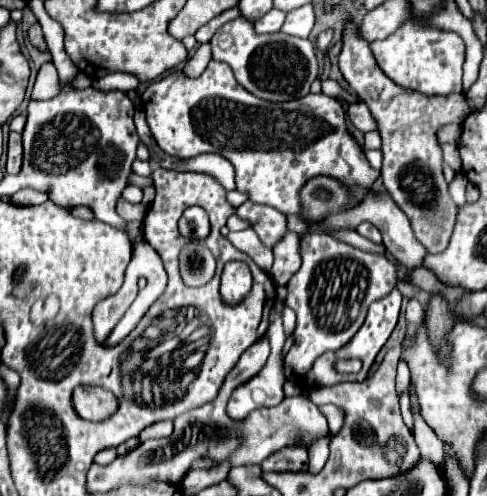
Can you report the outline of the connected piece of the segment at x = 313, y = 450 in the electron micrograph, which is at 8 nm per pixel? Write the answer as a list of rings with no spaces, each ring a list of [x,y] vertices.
[[[325,435],[325,437],[319,437],[311,447],[309,447],[309,471],[311,473],[319,473],[329,457],[329,441],[331,441],[333,435]]]

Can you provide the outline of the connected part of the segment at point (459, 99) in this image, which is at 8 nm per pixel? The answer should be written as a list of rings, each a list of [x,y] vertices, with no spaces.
[[[353,23],[345,27],[339,69],[347,83],[367,103],[379,125],[379,133],[383,139],[383,185],[391,199],[399,205],[399,209],[409,217],[417,241],[429,253],[443,253],[451,239],[459,207],[453,203],[449,195],[449,185],[443,177],[443,151],[437,141],[437,131],[449,123],[461,125],[471,109],[463,95],[423,97],[421,93],[399,89],[375,65],[367,41],[359,41],[355,29],[357,25]]]

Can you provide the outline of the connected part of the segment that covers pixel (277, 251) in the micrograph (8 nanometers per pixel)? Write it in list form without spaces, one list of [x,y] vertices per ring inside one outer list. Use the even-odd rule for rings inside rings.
[[[289,231],[289,233],[285,233],[285,237],[281,237],[277,241],[277,247],[273,247],[275,261],[273,261],[269,275],[277,285],[285,285],[301,265],[299,239],[301,239],[299,233]]]

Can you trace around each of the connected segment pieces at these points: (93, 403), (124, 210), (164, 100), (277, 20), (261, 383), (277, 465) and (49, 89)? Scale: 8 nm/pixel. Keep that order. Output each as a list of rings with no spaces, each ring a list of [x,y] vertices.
[[[81,385],[73,393],[73,401],[75,401],[75,411],[87,421],[105,421],[119,407],[117,397],[103,387]]]
[[[123,197],[117,199],[117,207],[115,211],[125,219],[125,221],[143,221],[145,217],[145,205],[133,205],[133,203],[127,203]]]
[[[211,61],[205,73],[197,79],[189,79],[181,71],[175,71],[167,75],[165,79],[147,85],[147,89],[141,95],[141,101],[145,105],[151,133],[157,145],[165,153],[181,157],[181,159],[189,159],[207,151],[223,155],[235,167],[237,189],[247,191],[251,201],[261,205],[271,205],[279,209],[281,213],[301,211],[299,191],[311,177],[327,175],[337,179],[339,183],[347,187],[349,195],[357,199],[359,203],[371,191],[375,179],[379,177],[379,171],[369,165],[369,161],[365,159],[363,147],[355,141],[355,137],[347,129],[343,103],[337,97],[329,97],[325,93],[319,93],[319,95],[309,93],[301,99],[291,99],[283,103],[265,101],[251,95],[247,89],[239,85],[227,63]]]
[[[271,9],[267,15],[255,21],[255,33],[275,33],[281,29],[283,21],[285,21],[285,13],[279,13],[279,9]]]
[[[275,301],[273,311],[271,311],[271,321],[269,321],[269,339],[271,339],[271,357],[267,361],[267,365],[261,369],[259,375],[255,375],[247,385],[241,385],[239,389],[235,389],[235,393],[229,399],[227,405],[227,415],[231,421],[239,423],[243,421],[243,417],[247,417],[251,411],[259,409],[259,407],[275,407],[285,399],[283,393],[283,385],[285,385],[285,377],[283,377],[283,343],[285,343],[285,333],[283,333],[283,301]]]
[[[291,445],[269,455],[263,465],[263,471],[305,471],[307,469],[307,449],[303,445]]]
[[[49,61],[39,69],[31,99],[33,101],[43,101],[43,99],[53,99],[55,95],[61,93],[61,83],[59,83],[59,75],[55,65]]]

